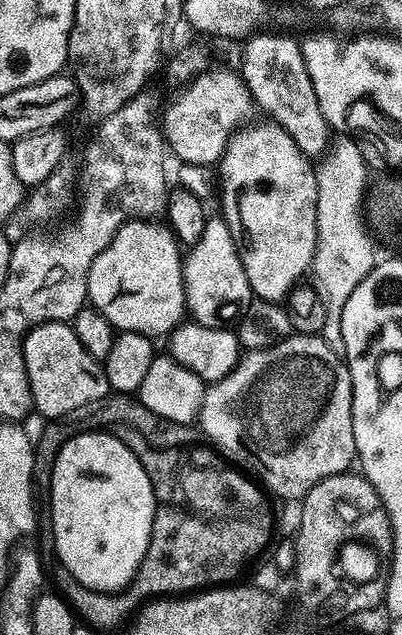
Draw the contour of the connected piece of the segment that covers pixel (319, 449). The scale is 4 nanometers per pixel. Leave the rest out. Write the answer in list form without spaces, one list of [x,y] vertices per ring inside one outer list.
[[[292,332],[287,338],[275,343],[273,346],[265,347],[264,350],[246,351],[246,353],[240,357],[239,363],[233,368],[233,372],[229,372],[229,376],[225,376],[221,380],[210,383],[210,385],[204,389],[203,403],[199,409],[197,422],[201,430],[201,425],[203,425],[203,430],[207,433],[208,440],[212,442],[208,443],[210,443],[216,451],[219,451],[223,456],[228,453],[235,454],[236,458],[239,458],[240,461],[246,462],[250,466],[255,465],[257,472],[254,477],[258,479],[272,495],[275,493],[279,500],[304,498],[321,480],[325,480],[334,474],[348,473],[357,458],[355,453],[355,441],[353,440],[351,377],[347,371],[347,364],[346,361],[333,355],[332,349],[329,348],[329,345],[326,344],[325,340],[318,334],[296,334]]]

